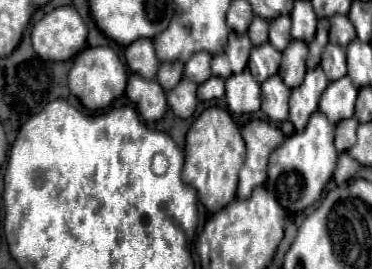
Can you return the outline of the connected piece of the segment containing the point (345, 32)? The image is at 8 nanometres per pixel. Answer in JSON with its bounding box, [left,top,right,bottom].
[330,16,356,46]

